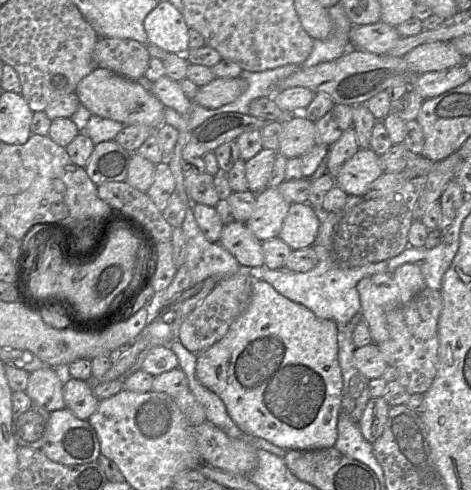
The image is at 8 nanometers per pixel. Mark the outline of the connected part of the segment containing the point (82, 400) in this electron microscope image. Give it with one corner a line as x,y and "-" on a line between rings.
64,375
63,397
66,408
81,420
87,420
98,408
99,400
88,381

